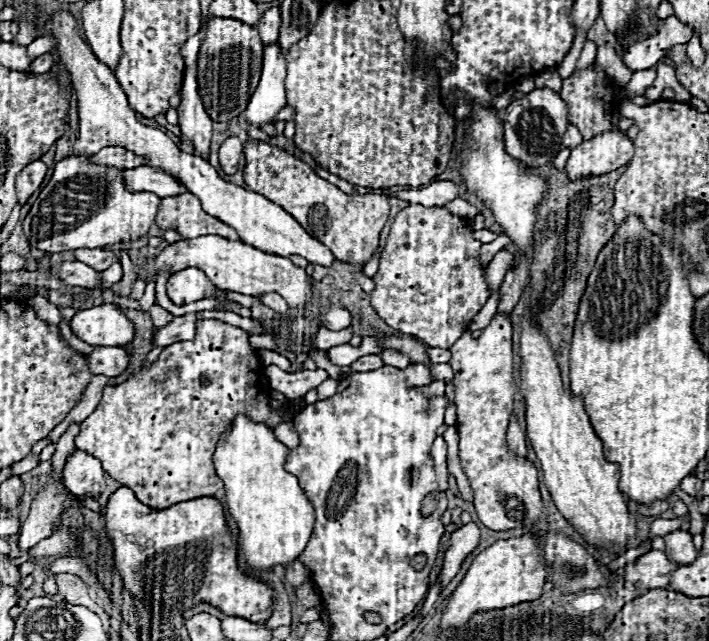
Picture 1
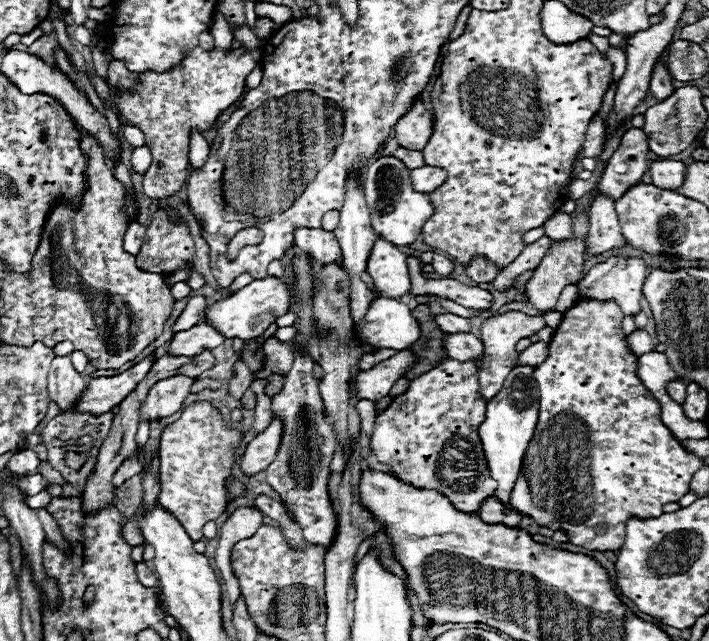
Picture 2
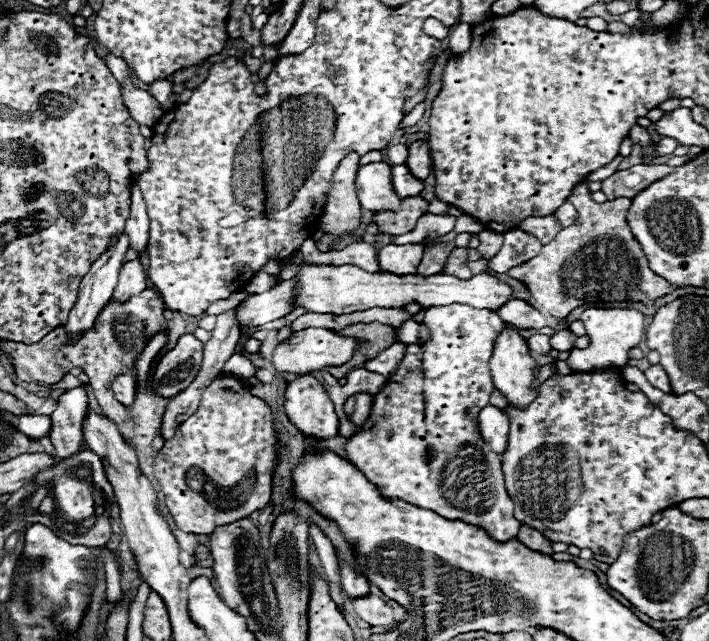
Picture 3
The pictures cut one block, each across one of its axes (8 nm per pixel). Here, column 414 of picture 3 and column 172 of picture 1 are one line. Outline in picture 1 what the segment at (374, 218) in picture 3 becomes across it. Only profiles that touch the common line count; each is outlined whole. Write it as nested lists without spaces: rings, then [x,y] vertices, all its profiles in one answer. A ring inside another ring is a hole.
[[[184,192],[184,196],[168,196],[168,200],[162,200],[160,212],[156,214],[156,222],[162,230],[174,228],[184,240],[198,238],[204,234],[216,234],[228,240],[240,240],[230,226],[206,214],[200,208],[200,200],[190,192]]]

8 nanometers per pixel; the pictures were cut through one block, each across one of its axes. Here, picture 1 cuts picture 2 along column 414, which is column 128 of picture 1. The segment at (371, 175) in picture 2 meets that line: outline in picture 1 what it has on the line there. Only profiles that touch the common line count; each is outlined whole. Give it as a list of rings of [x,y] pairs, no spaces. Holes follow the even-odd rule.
[[[68,156],[56,164],[50,182],[40,192],[38,200],[32,204],[28,216],[22,222],[22,228],[24,228],[24,234],[30,242],[30,246],[44,250],[44,252],[66,252],[66,250],[76,250],[76,248],[92,250],[92,248],[100,248],[106,244],[138,240],[140,236],[144,236],[148,232],[150,224],[154,222],[160,198],[152,192],[128,192],[120,178],[118,168],[70,166],[72,158],[76,158],[76,156]]]

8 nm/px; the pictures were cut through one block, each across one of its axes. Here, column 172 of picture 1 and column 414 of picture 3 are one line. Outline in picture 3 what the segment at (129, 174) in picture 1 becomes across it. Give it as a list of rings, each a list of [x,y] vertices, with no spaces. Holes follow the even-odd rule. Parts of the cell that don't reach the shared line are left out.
[[[406,164],[392,166],[392,186],[400,198],[418,196],[424,190],[424,182],[416,180]]]

